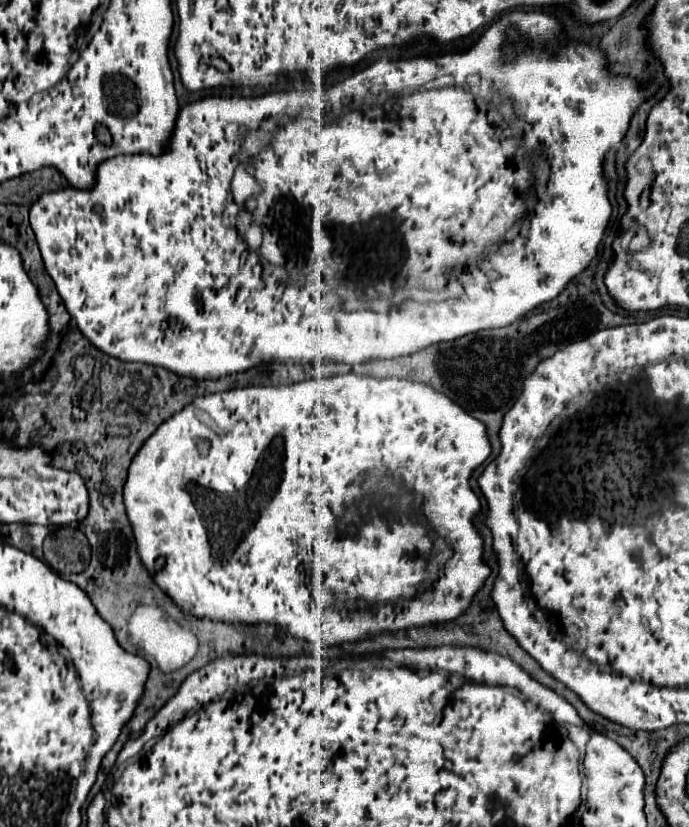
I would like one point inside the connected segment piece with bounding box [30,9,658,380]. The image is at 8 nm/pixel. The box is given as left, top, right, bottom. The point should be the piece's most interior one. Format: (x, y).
(155, 234)

